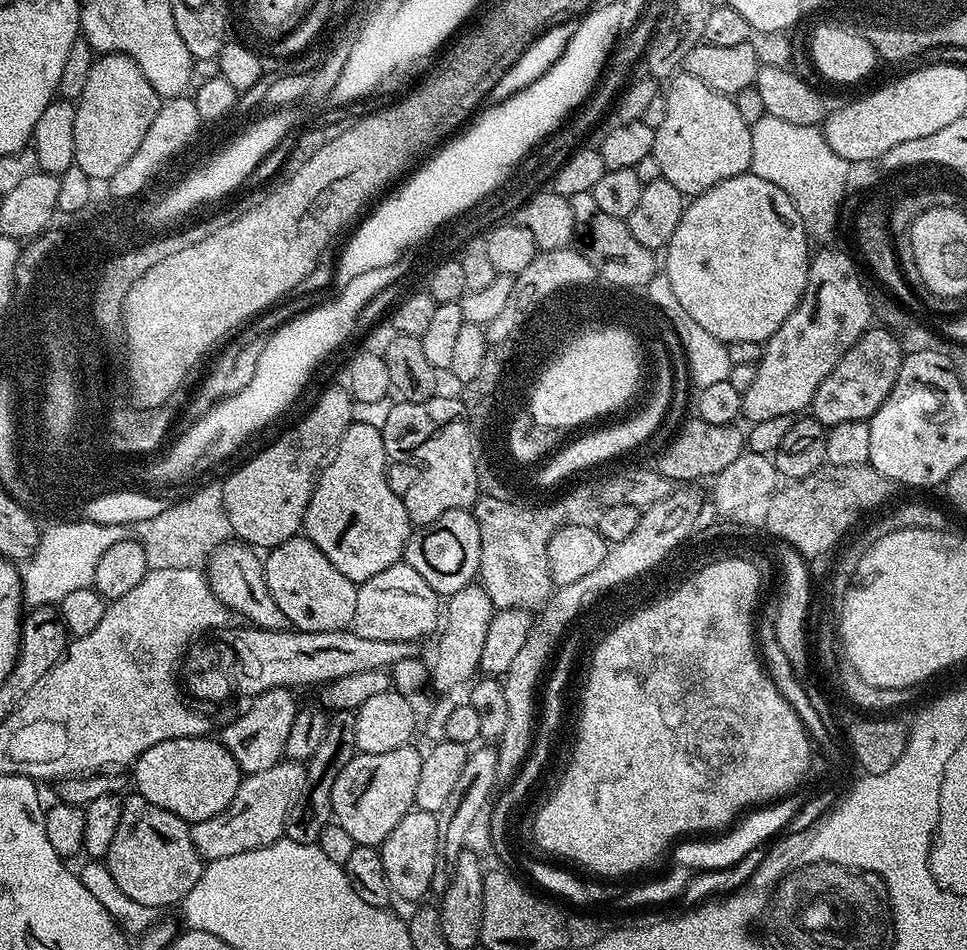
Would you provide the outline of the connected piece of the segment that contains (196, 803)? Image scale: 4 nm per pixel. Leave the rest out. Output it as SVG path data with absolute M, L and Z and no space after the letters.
M203 735L179 736L158 746L150 746L134 765L135 791L142 798L173 812L189 825L217 816L236 796L242 779L238 762L220 743L219 739L203 740Z

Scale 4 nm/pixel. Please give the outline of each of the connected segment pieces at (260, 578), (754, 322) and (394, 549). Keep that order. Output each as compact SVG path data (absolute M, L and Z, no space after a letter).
M241 542L237 548L225 548L218 552L208 565L206 575L213 594L229 613L237 612L248 619L245 621L249 625L265 628L268 632L275 632L277 625L283 630L289 627L288 619L278 606L274 606L274 598L270 598L266 590L261 557L249 545Z
M749 170L741 176L726 178L702 195L687 201L682 218L675 227L674 234L670 234L670 242L663 253L665 256L664 260L662 256L662 272L667 276L670 286L674 290L674 298L678 298L682 310L686 310L686 314L690 314L690 318L694 318L694 322L698 322L698 326L702 326L702 330L714 334L714 338L724 341L727 345L734 342L766 342L776 333L778 326L782 326L782 322L786 322L786 318L796 309L802 298L810 263L808 244L810 245L810 237L805 232L802 218L790 202L790 198L778 186L766 182L766 178L758 178Z
M354 422L346 430L346 434L342 434L336 451L317 475L312 497L306 506L303 535L307 536L310 542L314 542L314 546L318 546L318 550L322 550L326 558L330 558L338 574L344 574L357 586L382 574L390 566L401 563L406 542L414 531L412 519L406 514L402 497L392 492L387 485L389 465L390 461L384 453L380 432L368 424Z

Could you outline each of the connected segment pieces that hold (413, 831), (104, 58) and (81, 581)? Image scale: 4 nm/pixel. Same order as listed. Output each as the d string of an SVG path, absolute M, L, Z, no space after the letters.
M413 810L406 813L394 830L390 830L390 834L378 845L378 851L382 870L386 870L386 882L395 895L397 892L404 900L420 900L429 895L439 841L440 822L435 812Z
M117 52L100 54L90 66L90 75L86 81L86 90L82 90L80 99L75 101L74 114L74 164L94 182L107 182L112 179L130 157L138 150L154 114L158 114L162 98L146 82L139 66L128 56L119 56Z
M87 518L62 523L43 529L34 553L21 569L21 597L29 607L56 606L67 594L91 587L103 554L128 536L125 526L95 523Z

